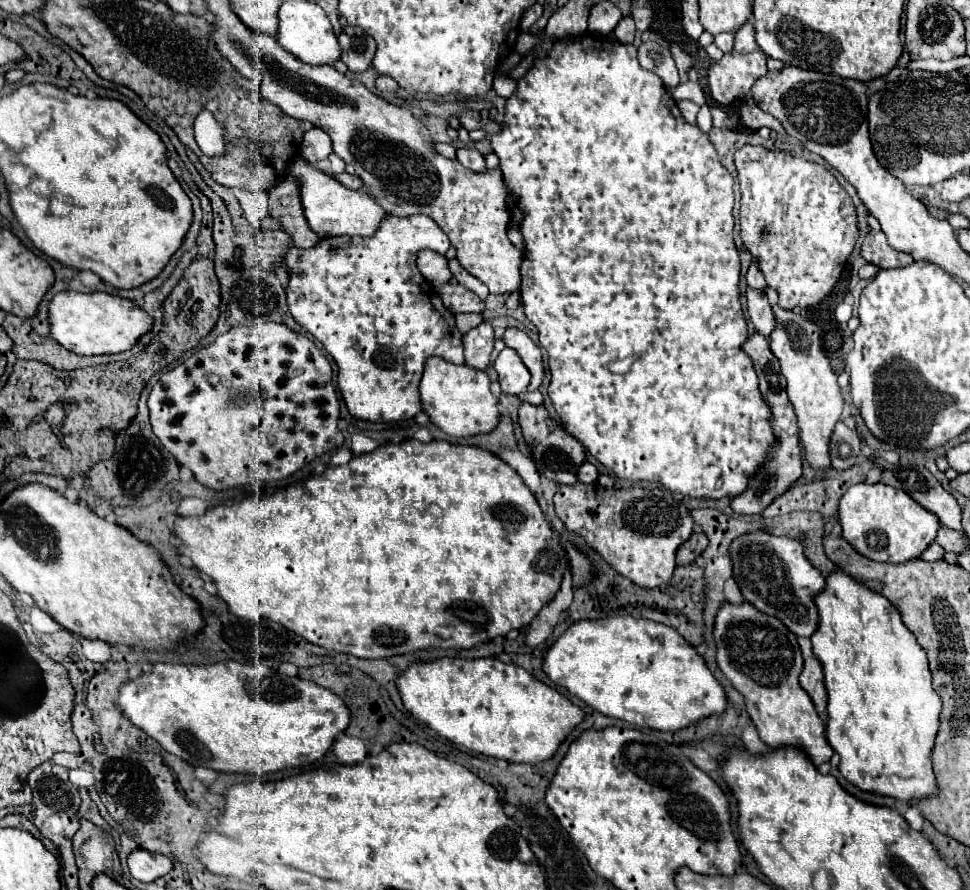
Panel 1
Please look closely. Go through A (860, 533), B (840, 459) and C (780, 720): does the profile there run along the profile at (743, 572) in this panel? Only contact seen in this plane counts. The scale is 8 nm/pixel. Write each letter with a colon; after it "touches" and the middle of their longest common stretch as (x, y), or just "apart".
A: apart
B: apart
C: touches (773, 616)

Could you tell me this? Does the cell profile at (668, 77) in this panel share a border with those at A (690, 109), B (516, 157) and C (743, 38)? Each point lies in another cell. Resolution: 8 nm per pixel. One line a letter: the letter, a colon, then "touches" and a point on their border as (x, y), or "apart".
A: apart
B: touches (649, 69)
C: apart

